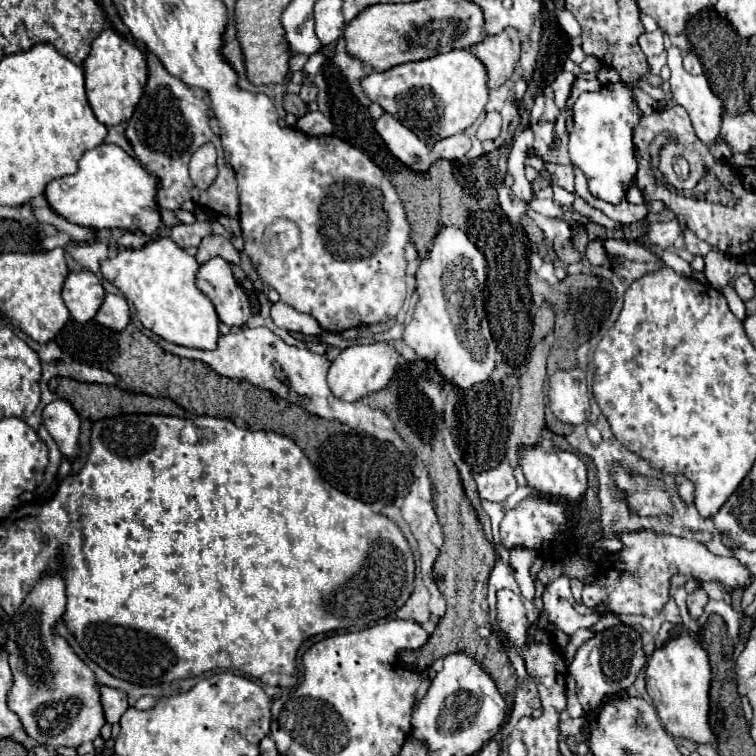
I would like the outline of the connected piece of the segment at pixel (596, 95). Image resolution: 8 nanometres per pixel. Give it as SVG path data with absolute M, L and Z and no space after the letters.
M623 82L605 84L599 92L585 92L575 102L575 128L569 136L571 164L581 168L587 176L589 190L595 198L613 206L625 200L625 194L635 186L637 158L633 144L633 130L643 112L631 96L631 88Z

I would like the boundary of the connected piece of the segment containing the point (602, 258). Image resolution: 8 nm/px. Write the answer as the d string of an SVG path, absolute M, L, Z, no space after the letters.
M601 240L589 242L585 256L587 256L587 260L589 260L591 264L609 264L609 256L607 256L605 248L601 246Z

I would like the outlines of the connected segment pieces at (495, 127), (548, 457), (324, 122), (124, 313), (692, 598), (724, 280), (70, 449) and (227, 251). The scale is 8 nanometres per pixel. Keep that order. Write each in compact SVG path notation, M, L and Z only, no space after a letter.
M487 112L485 120L481 122L481 126L477 130L477 138L481 142L495 140L499 136L499 132L501 132L501 116L499 116L499 112Z
M519 446L519 466L527 482L543 496L577 502L587 490L587 468L573 452L545 452L539 446Z
M307 112L297 120L295 128L307 136L329 136L333 132L331 120L321 112Z
M107 294L105 302L101 304L95 320L115 332L121 332L127 328L129 320L131 320L131 312L129 312L129 304L123 296L117 294Z
M703 588L695 590L693 594L689 594L689 598L687 598L687 608L689 608L689 614L691 614L693 620L699 620L699 618L701 618L707 600L709 600L709 598L707 598L707 594L705 594Z
M709 252L705 256L705 278L713 288L725 288L729 284L729 280L735 276L735 266L737 260L723 254L723 252Z
M51 402L43 410L43 424L67 460L79 456L81 420L69 402Z
M217 234L203 238L195 258L197 258L199 264L205 264L205 262L209 262L215 256L219 256L219 258L223 258L227 262L233 262L233 264L239 262L239 252L233 248L231 240L223 238L223 236L217 236Z

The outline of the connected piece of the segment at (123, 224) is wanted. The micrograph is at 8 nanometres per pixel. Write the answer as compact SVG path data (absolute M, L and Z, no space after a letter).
M99 144L83 154L77 174L49 182L45 198L53 212L73 224L97 230L119 228L151 234L161 226L155 192L157 180L135 158L115 144Z

